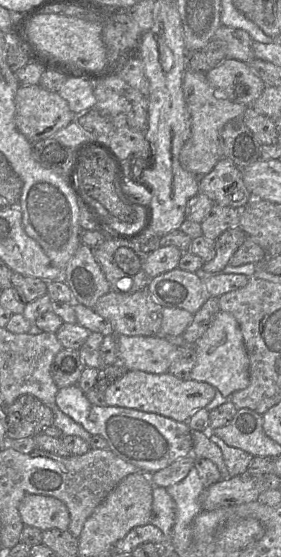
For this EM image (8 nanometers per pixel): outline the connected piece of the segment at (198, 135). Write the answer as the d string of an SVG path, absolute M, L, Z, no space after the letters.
M186 69L183 75L182 89L187 109L190 113L190 134L179 153L181 166L202 177L208 174L220 157L219 133L231 119L241 118L246 105L232 102L220 95L207 81L205 72Z

